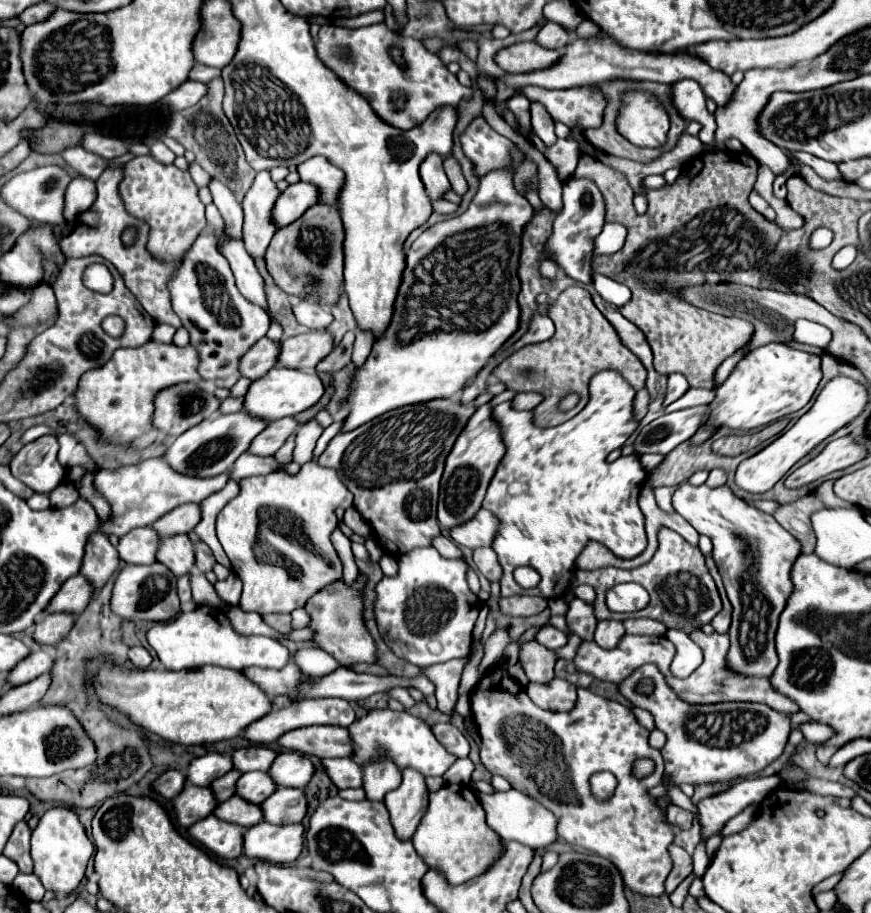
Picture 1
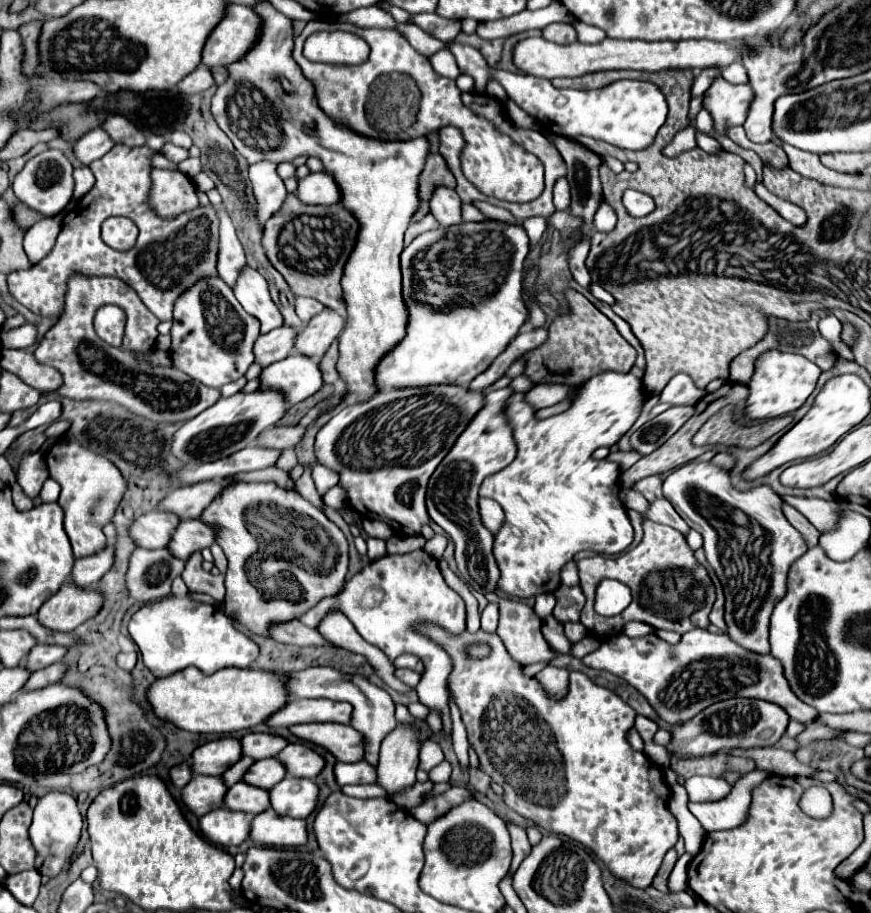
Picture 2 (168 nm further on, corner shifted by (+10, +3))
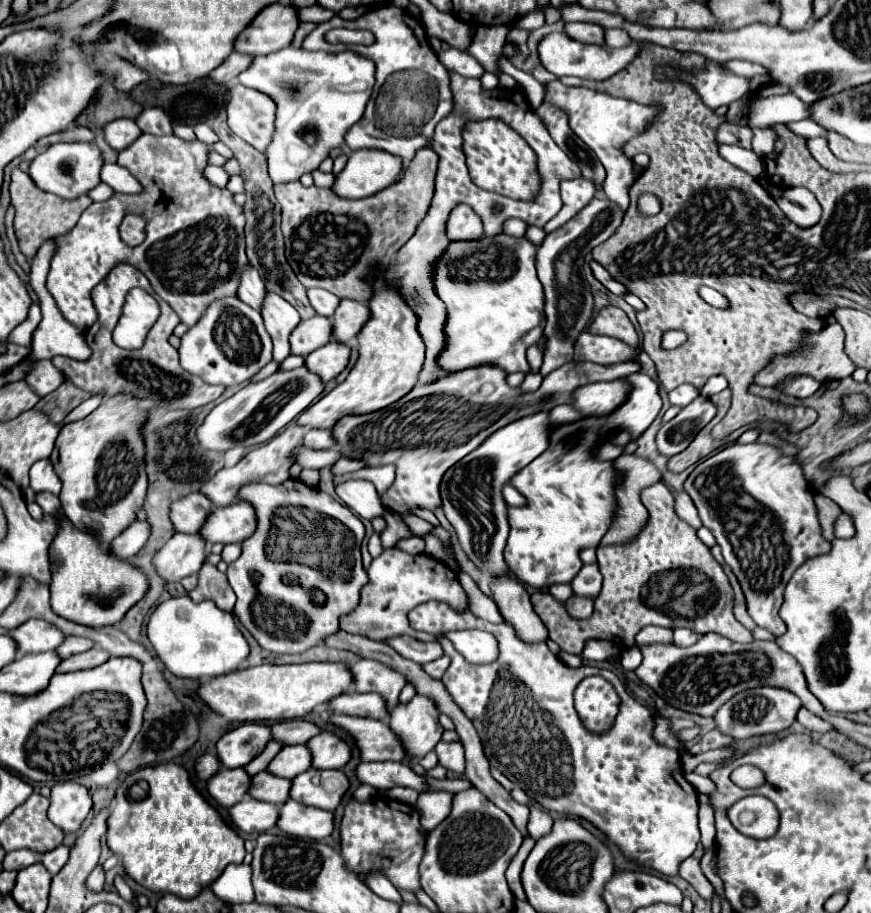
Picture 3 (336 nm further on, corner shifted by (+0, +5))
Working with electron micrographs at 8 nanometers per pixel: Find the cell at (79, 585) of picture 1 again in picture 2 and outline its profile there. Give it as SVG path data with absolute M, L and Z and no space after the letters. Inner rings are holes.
M113 547L103 549L91 557L77 559L71 571L71 581L79 587L95 587L113 565Z

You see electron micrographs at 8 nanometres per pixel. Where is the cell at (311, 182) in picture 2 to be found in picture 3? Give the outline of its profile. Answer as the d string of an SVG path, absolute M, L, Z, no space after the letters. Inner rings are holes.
M359 149L349 155L345 169L335 177L333 191L345 199L361 199L389 187L403 173L399 157L377 149Z

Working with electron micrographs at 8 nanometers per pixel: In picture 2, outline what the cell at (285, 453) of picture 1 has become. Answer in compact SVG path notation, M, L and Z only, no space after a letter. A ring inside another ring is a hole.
M285 449L285 451L281 451L281 455L279 455L279 459L277 459L277 463L275 463L277 467L281 467L283 471L289 471L293 465L297 465L297 455L295 455L295 449Z

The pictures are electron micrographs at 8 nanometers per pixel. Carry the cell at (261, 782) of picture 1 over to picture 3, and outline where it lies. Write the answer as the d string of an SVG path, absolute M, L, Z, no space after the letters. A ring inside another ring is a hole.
M287 745L283 747L283 751L271 761L271 765L267 767L267 771L271 771L273 775L279 777L287 777L293 779L299 773L307 771L311 767L311 751L307 745Z

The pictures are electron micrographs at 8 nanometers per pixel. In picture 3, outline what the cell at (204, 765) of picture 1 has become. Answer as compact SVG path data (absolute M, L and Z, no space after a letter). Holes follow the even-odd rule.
M243 723L243 727L237 727L219 739L217 757L223 767L245 767L249 761L261 755L271 739L269 725Z

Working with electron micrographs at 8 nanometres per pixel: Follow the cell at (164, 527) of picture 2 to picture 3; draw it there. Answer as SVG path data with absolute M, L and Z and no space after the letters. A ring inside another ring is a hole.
M195 491L171 505L171 521L181 533L199 533L213 507L209 497Z

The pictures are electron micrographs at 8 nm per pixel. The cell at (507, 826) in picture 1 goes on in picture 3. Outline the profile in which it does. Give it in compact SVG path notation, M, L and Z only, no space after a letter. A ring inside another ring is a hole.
M427 791L421 793L415 807L421 815L421 827L425 827L425 831L433 831L449 813L451 813L451 793L447 791Z

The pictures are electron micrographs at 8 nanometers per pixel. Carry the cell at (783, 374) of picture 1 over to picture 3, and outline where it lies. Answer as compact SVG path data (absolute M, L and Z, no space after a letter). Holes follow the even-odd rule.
M795 377L795 379L789 379L787 383L783 383L779 389L785 391L787 395L793 395L793 397L799 397L799 399L805 399L805 397L811 397L817 389L821 387L819 381L815 381L813 377Z

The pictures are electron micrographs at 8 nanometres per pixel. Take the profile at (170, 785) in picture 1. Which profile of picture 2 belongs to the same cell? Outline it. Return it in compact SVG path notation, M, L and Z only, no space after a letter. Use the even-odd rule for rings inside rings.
M181 763L177 767L171 767L169 769L169 779L171 779L171 783L175 787L179 787L179 789L185 787L189 783L189 779L191 779L191 767L189 767L189 763Z

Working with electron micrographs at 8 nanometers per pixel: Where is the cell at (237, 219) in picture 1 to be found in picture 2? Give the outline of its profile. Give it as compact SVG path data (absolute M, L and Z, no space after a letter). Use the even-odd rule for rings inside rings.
M223 205L215 207L217 217L219 217L219 261L217 261L217 271L221 275L221 279L233 287L241 267L245 267L245 253L243 247L235 235L233 223L227 215L227 211L223 209Z

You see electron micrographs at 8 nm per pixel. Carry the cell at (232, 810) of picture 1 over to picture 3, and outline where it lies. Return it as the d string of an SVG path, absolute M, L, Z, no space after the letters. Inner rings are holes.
M263 771L263 773L259 773L259 775L253 777L249 795L255 797L255 799L259 799L259 801L283 805L289 799L291 785L293 785L291 779L277 777L277 775L269 773L269 771Z

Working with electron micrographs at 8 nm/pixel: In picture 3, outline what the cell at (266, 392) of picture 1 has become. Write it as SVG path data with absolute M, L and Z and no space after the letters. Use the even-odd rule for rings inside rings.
M331 341L325 347L307 355L309 371L317 373L325 383L335 379L347 365L351 357L351 347L339 341Z

